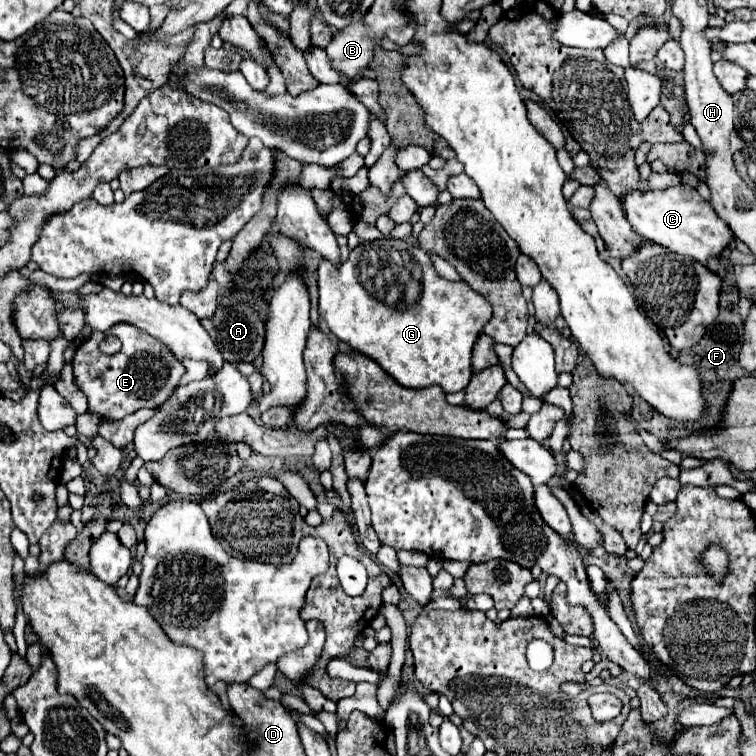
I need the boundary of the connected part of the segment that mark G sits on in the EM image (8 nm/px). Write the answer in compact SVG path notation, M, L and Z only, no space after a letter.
M387 236L387 238L381 238L381 240L373 240L373 242L361 242L357 248L351 250L349 258L345 262L339 262L339 264L333 264L329 260L321 260L321 264L317 266L317 278L319 278L319 316L323 322L327 322L327 328L343 342L347 342L355 352L359 354L365 354L369 356L371 360L375 360L385 372L389 372L401 386L407 386L407 388L427 388L427 386L441 386L445 392L459 392L459 390L465 390L465 386L469 384L471 380L471 348L477 340L477 336L481 334L485 322L491 318L491 304L481 296L477 294L475 290L471 290L465 282L449 282L445 278L441 278L429 258L429 254L417 246L411 246L409 242L405 240L399 240L399 238L393 238L393 236Z

